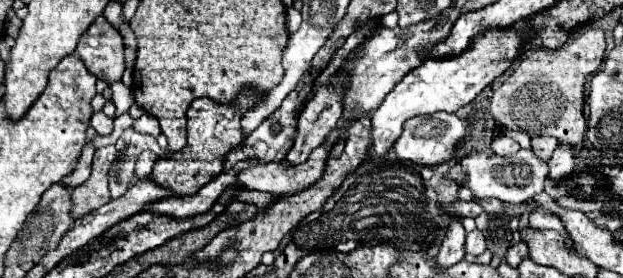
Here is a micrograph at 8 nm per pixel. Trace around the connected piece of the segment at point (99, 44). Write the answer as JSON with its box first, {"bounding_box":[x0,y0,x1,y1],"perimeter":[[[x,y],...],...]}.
{"bounding_box":[76,16,124,82],"perimeter":[[[98,16],[92,26],[80,36],[76,52],[86,62],[88,70],[110,82],[120,80],[124,72],[124,42],[122,34],[112,28],[104,16]]]}

